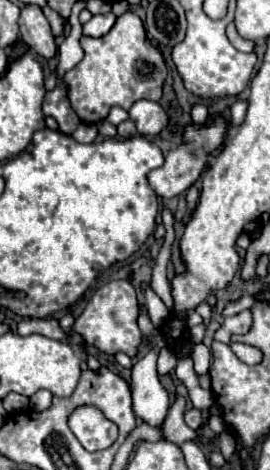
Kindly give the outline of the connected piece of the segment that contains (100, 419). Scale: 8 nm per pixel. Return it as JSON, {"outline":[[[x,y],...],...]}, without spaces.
{"outline":[[[79,405],[69,415],[69,427],[87,451],[103,451],[117,439],[115,423],[93,405]]]}

